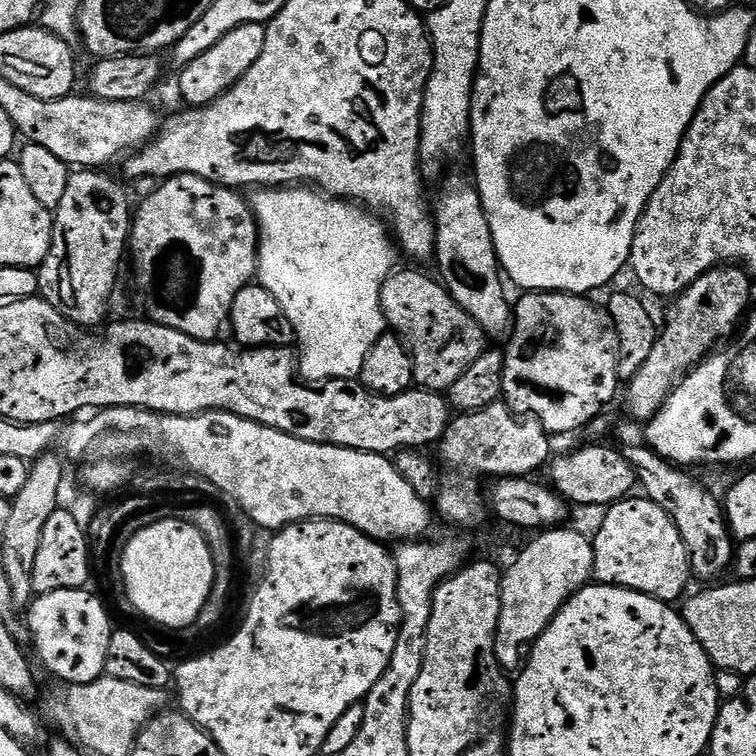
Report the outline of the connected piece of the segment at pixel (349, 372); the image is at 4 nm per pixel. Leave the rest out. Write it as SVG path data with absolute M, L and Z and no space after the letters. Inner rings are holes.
M308 186L253 191L250 207L258 229L258 283L278 302L287 327L296 335L299 375L308 382L359 377L366 354L370 354L374 342L386 332L380 291L398 257L393 237L383 219L355 202L329 196Z

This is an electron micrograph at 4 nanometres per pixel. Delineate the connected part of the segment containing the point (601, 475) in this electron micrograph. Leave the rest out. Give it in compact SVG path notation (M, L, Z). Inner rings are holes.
M588 442L585 448L576 448L565 456L557 455L547 465L547 479L551 487L568 501L569 505L593 504L599 510L607 509L609 506L625 499L633 487L637 487L638 481L636 471L632 468L627 455L616 448L607 448L604 442Z

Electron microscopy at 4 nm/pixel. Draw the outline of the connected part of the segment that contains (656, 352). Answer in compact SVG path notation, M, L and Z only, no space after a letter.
M743 267L711 268L669 303L672 305L668 308L668 321L665 324L663 321L659 329L654 350L650 350L650 358L642 362L638 374L634 374L634 378L626 384L628 397L624 404L634 419L641 422L652 420L667 402L668 393L677 383L717 347L715 344L723 336L731 334L732 327L739 320L741 323L742 317L750 308L748 303L752 300L752 284L753 277Z

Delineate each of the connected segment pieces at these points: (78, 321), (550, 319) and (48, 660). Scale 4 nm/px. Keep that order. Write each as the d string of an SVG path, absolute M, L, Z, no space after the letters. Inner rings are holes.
M76 170L71 173L68 177L68 181L66 182L66 191L62 193L62 202L58 202L58 206L54 209L54 215L52 218L52 241L50 242L50 250L46 254L46 258L44 259L43 264L40 265L38 269L38 275L40 278L40 291L39 295L46 301L47 304L50 306L54 306L54 310L58 310L58 314L62 314L63 316L66 317L66 319L71 322L72 324L76 324L78 327L85 329L85 330L92 330L95 329L95 324L100 324L103 325L105 323L104 320L104 315L107 314L108 312L108 303L111 302L112 300L112 291L115 290L116 288L116 275L119 274L120 272L120 259L123 258L125 259L126 256L126 249L129 247L130 244L130 229L132 227L132 217L133 213L130 211L130 204L128 208L128 192L126 189L123 188L122 185L119 184L118 181L115 180L114 177L112 176L107 176L107 171L104 170Z
M525 291L524 296L520 301L515 301L514 304L514 323L510 328L510 335L507 337L506 343L508 348L503 349L504 354L504 373L500 375L500 391L502 393L503 403L507 404L517 416L532 417L540 421L540 425L549 434L556 434L556 432L576 432L583 429L589 424L595 416L601 415L605 411L604 408L612 399L616 396L616 387L618 387L618 381L616 378L616 354L618 351L618 345L616 342L616 327L611 318L608 317L607 311L603 307L600 308L596 304L591 304L591 299L585 298L580 294L569 294L567 292L529 292Z
M75 588L74 590L58 590L54 594L46 594L45 596L36 596L30 607L27 609L26 623L30 633L31 643L36 643L36 652L40 655L41 662L44 663L58 679L65 680L65 685L89 684L90 682L100 679L100 677L104 675L104 667L106 666L106 650L110 646L110 638L114 631L114 623L112 624L111 618L108 617L108 612L104 609L103 602L100 601L98 597L91 596L91 594L88 593L88 590Z

